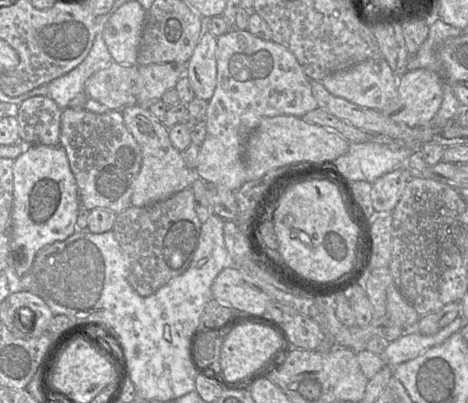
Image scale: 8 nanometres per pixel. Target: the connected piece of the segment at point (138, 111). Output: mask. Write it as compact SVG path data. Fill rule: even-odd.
M128 105L121 113L127 130L137 141L142 153L141 168L134 181L131 206L144 207L190 188L196 178L195 169L187 167L182 152L169 139L169 129L150 113L147 105Z

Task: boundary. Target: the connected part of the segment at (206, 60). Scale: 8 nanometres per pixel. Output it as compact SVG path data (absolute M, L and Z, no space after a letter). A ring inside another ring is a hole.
M205 30L187 63L188 77L195 97L209 101L217 84L216 65L217 37Z

